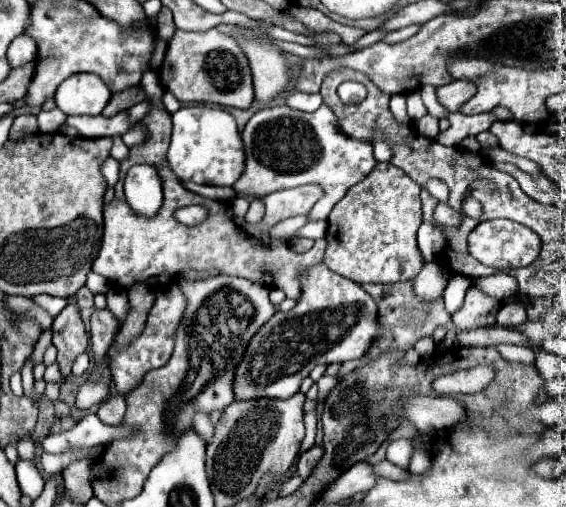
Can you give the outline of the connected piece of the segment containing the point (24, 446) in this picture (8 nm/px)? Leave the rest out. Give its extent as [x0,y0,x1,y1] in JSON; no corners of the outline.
[17,440,35,460]

